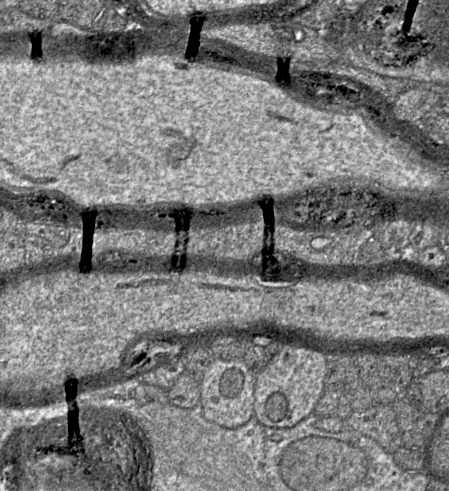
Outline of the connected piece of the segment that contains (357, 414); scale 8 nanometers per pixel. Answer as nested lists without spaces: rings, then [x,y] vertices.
[[[373,404],[362,411],[352,411],[345,420],[346,427],[376,441],[388,453],[402,447],[397,415],[391,404]]]

